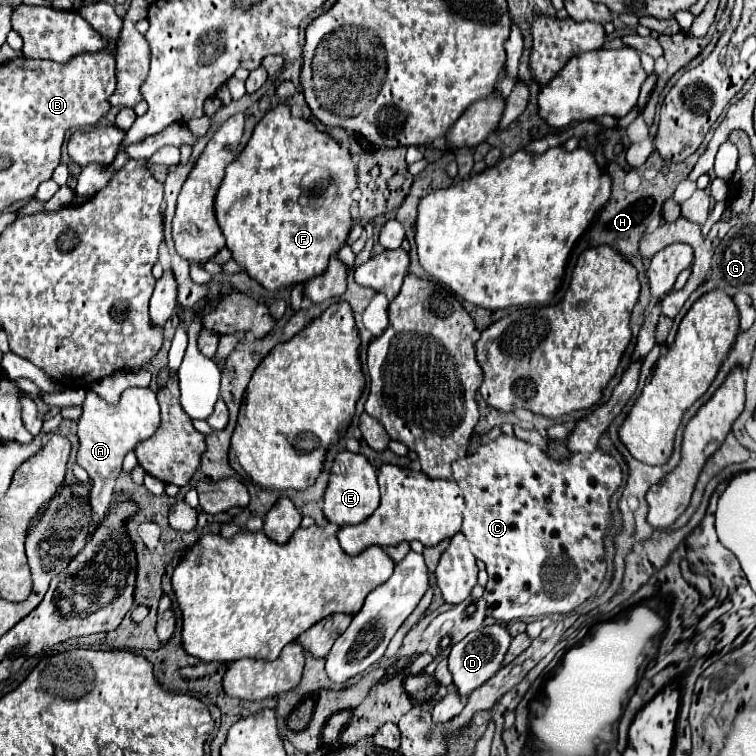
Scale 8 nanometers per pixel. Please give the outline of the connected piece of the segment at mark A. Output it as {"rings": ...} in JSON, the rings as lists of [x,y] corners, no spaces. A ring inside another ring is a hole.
{"rings":[[[127,388],[121,394],[117,406],[107,404],[95,392],[87,392],[83,414],[79,420],[79,450],[77,464],[87,470],[93,480],[91,488],[91,508],[93,508],[93,526],[101,522],[105,512],[111,506],[111,496],[115,488],[115,478],[121,472],[123,456],[133,450],[139,442],[151,438],[159,426],[159,404],[155,392],[149,388]]]}

